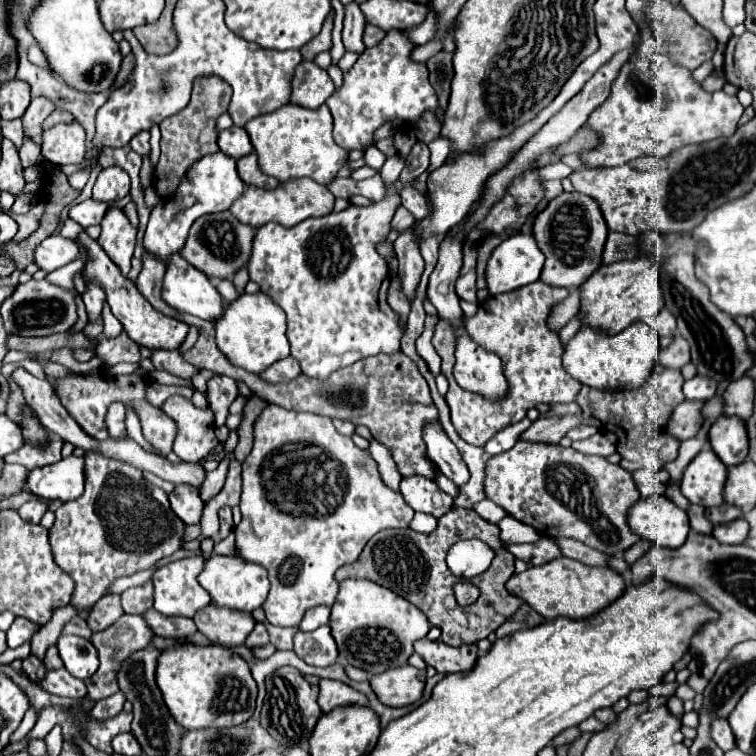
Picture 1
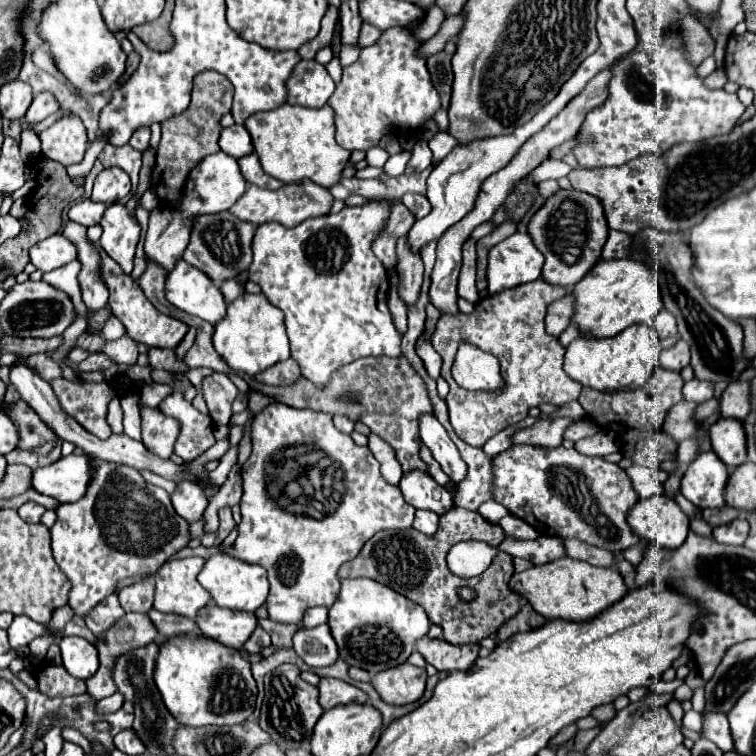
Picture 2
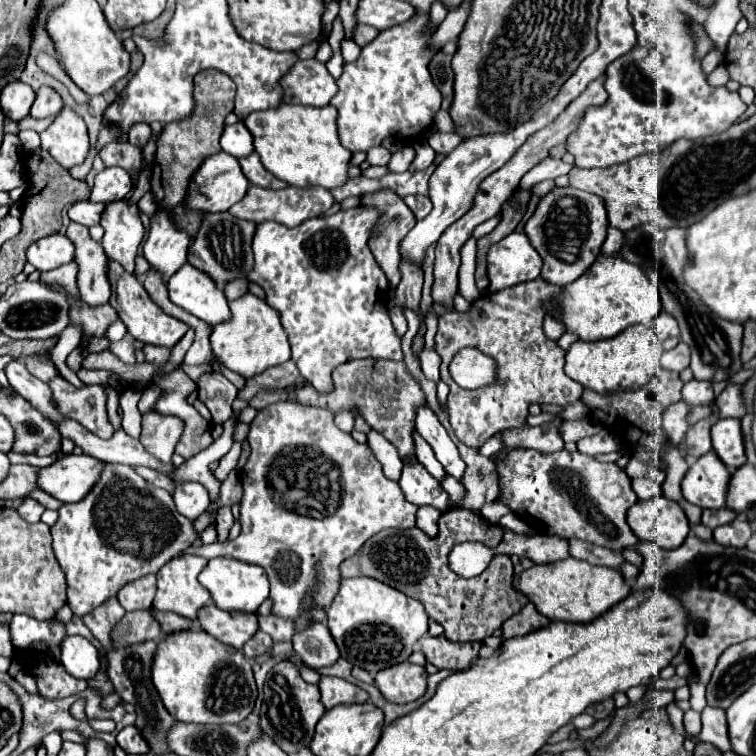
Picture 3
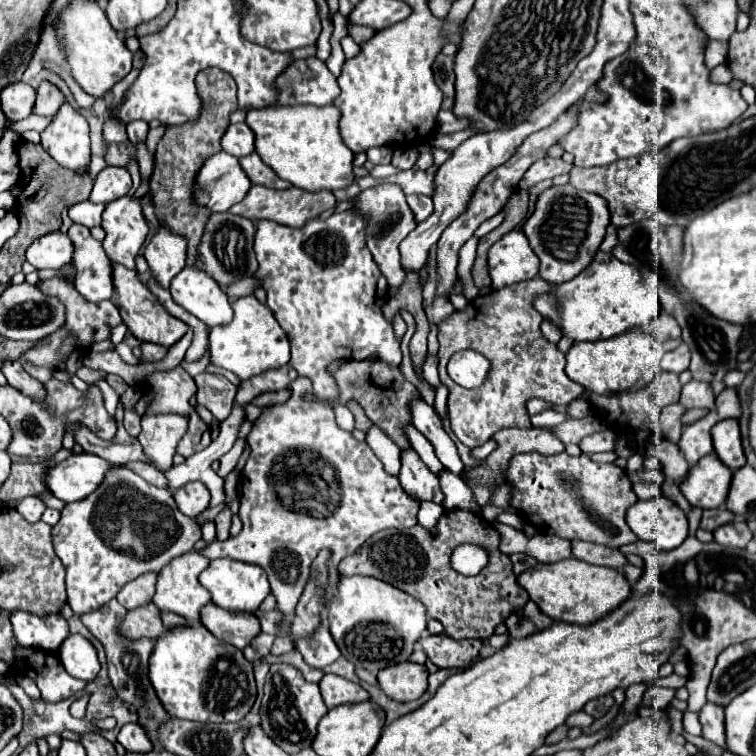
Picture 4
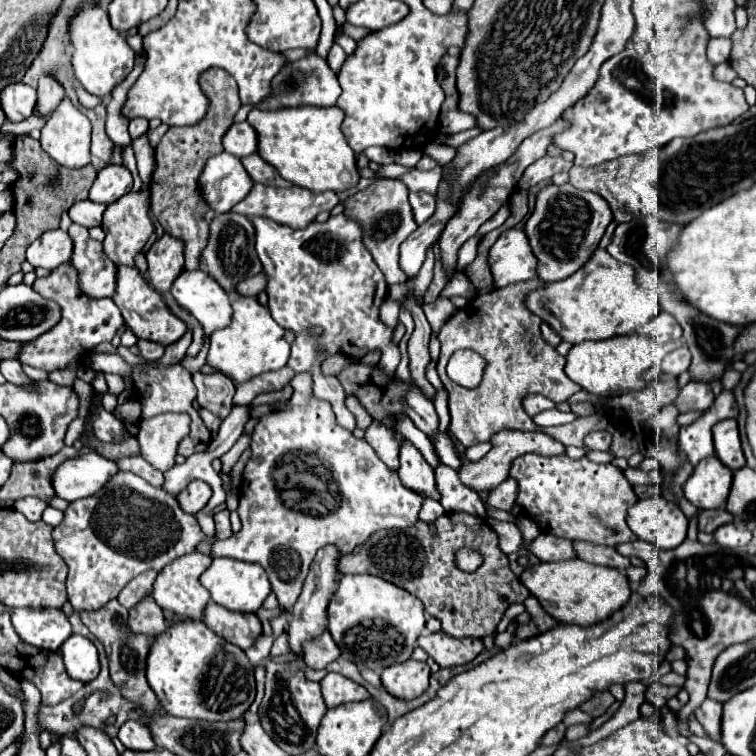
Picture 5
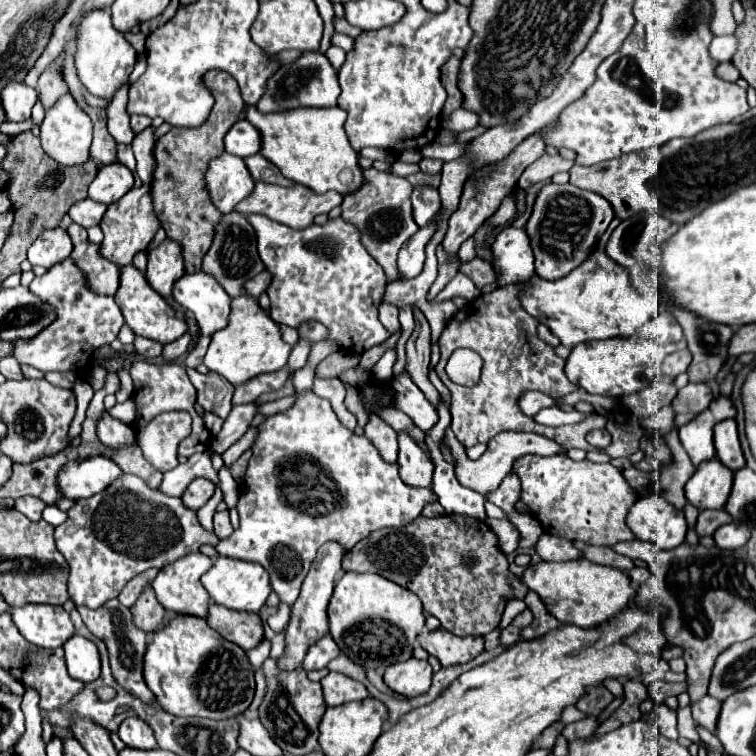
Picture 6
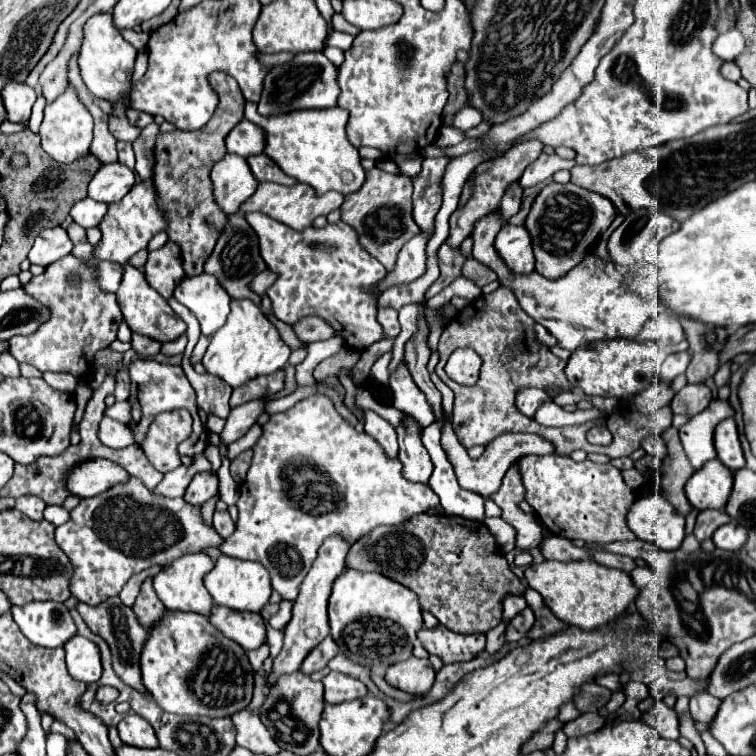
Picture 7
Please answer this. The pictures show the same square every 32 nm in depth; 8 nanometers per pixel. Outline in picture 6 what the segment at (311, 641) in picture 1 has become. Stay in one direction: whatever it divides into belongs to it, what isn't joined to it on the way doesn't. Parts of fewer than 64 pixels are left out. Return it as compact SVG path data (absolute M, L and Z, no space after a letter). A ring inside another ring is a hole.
M328 634L328 636L324 636L320 642L316 642L314 648L308 650L308 654L306 654L304 662L302 662L302 668L304 668L306 672L322 670L322 668L326 668L326 664L328 664L332 658L338 656L338 652L340 652L340 650L338 650L336 642L334 642L332 636Z

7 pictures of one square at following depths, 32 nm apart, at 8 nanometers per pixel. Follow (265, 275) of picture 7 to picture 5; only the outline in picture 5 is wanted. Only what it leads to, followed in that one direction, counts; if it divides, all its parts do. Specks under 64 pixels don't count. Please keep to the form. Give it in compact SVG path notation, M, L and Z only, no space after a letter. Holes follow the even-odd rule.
M260 272L258 276L252 276L252 278L244 280L244 284L240 284L240 294L258 296L264 288L266 288L266 276Z

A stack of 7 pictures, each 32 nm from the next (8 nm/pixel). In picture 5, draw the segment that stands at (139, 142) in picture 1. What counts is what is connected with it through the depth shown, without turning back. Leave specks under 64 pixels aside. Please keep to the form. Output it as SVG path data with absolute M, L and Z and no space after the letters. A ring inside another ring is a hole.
M132 118L128 130L130 130L130 136L132 136L132 140L134 140L134 138L142 136L142 134L148 130L148 120L146 120L146 118Z

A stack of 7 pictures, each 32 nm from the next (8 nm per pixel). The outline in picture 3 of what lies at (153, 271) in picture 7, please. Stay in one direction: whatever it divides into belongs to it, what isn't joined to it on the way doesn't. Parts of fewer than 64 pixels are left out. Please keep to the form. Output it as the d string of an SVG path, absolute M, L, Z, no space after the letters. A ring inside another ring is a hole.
M154 216L148 240L144 244L144 258L150 262L150 268L162 276L162 282L168 280L180 270L180 264L186 262L190 240L184 232L176 230L168 216Z

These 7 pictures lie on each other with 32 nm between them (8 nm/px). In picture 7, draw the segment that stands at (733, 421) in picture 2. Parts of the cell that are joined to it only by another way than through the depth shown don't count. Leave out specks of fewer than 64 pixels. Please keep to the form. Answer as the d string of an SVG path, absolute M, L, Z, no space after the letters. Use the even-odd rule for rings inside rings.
M726 418L724 422L720 422L716 426L714 446L716 446L718 460L724 466L728 466L732 472L744 468L746 460L744 460L744 454L742 454L742 446L740 446L740 440L738 440L738 430L736 430L734 418Z

